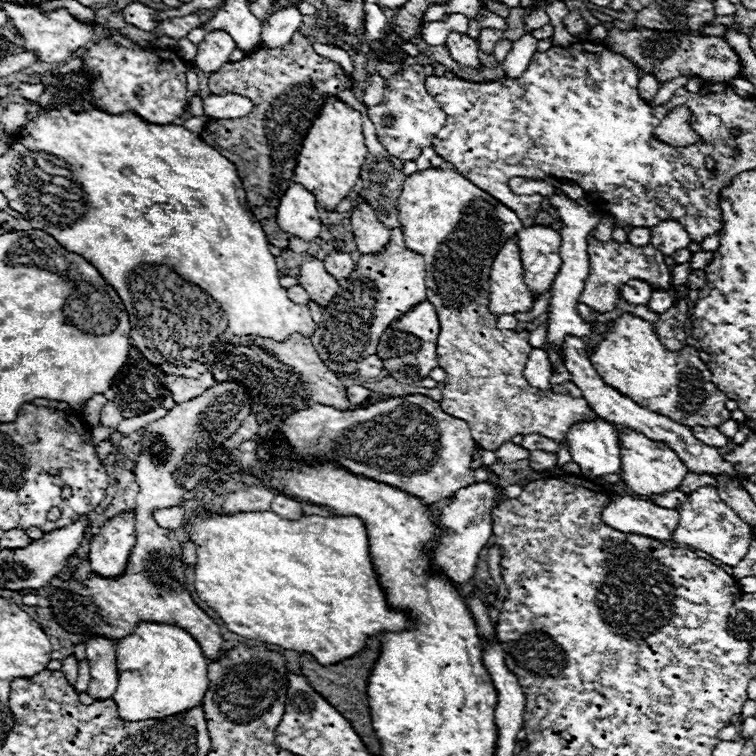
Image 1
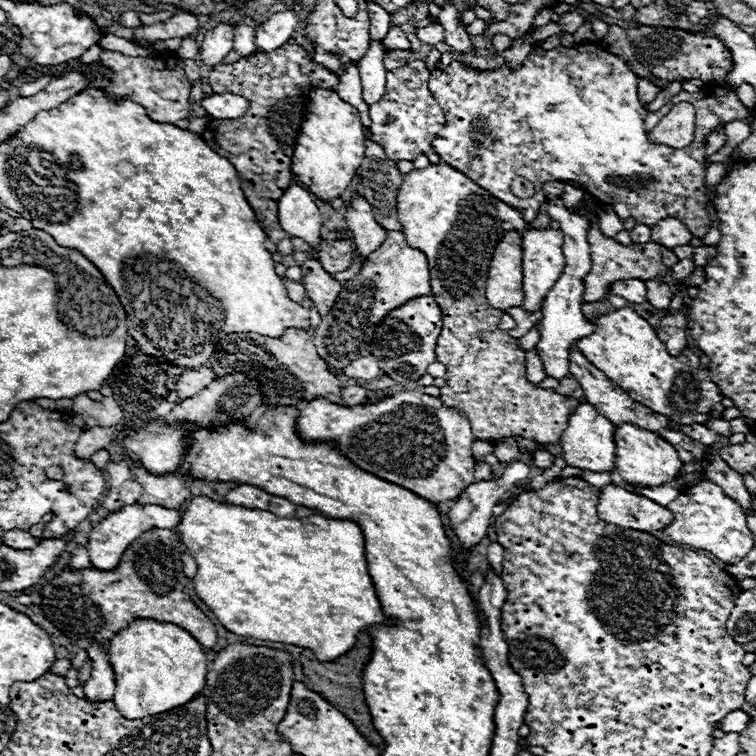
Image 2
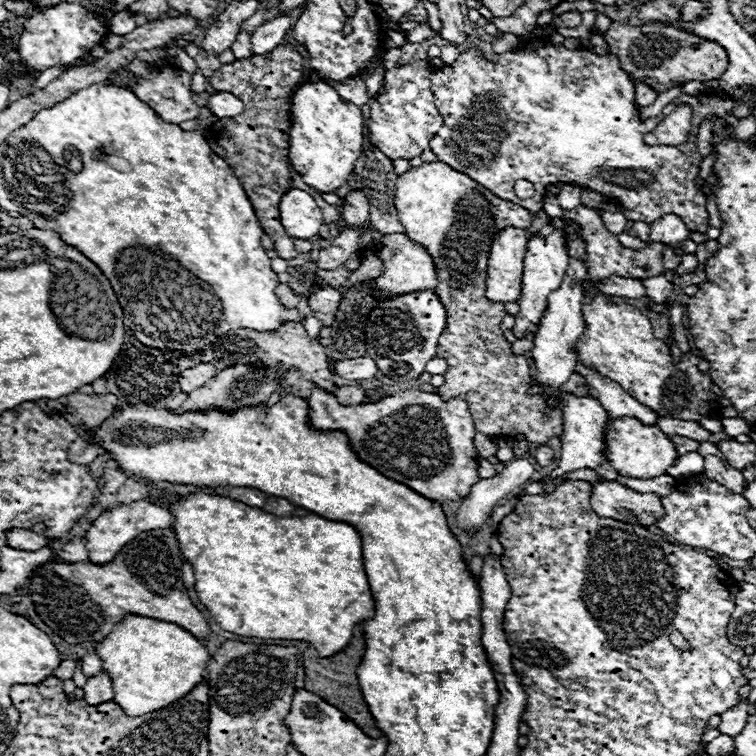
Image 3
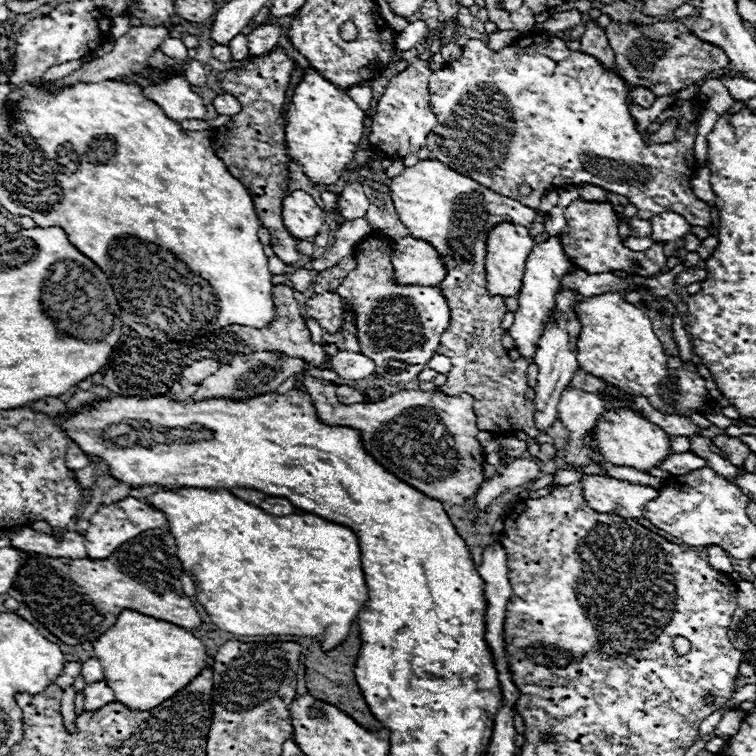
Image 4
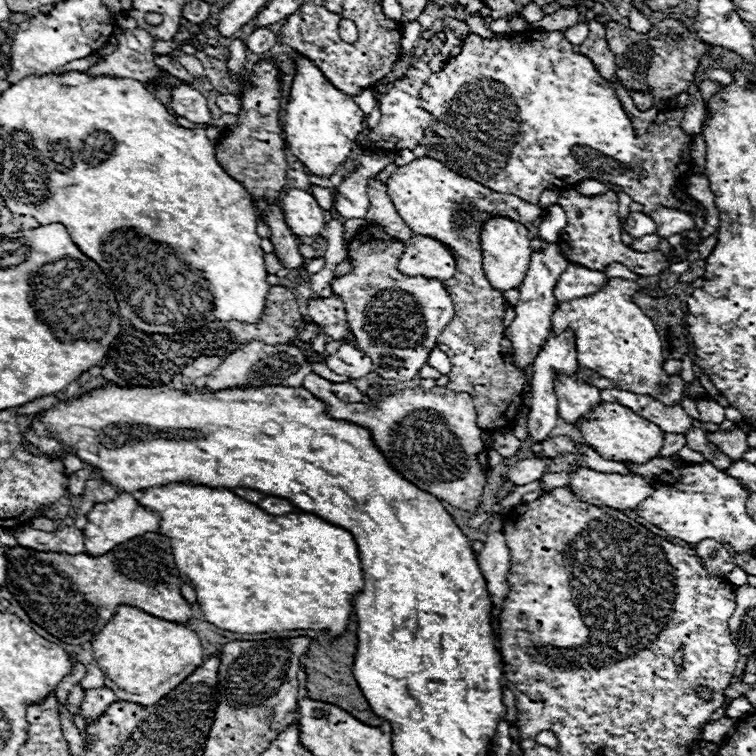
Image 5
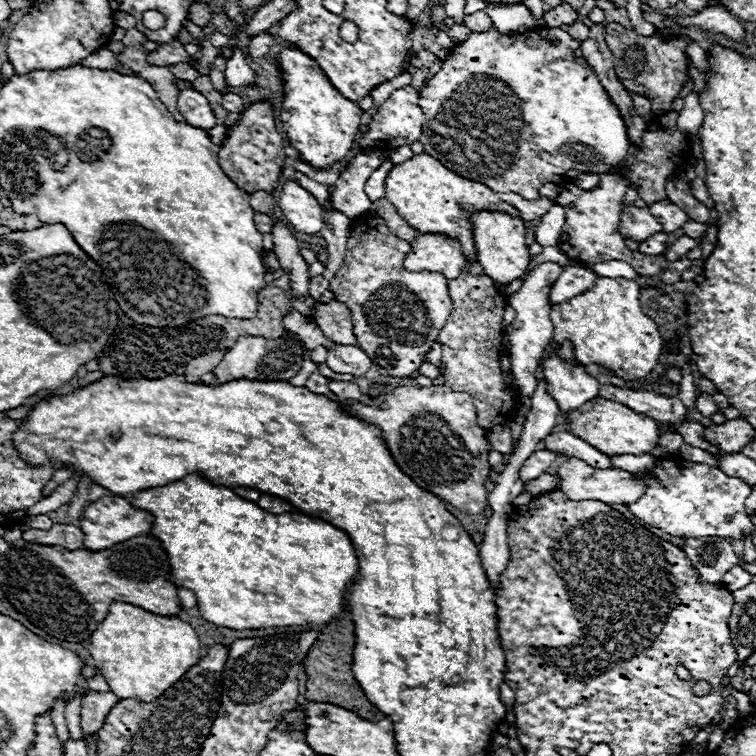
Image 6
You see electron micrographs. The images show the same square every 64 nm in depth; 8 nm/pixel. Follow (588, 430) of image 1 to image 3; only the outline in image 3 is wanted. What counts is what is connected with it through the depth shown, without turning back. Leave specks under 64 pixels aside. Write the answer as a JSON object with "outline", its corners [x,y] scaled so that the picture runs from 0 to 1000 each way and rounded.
{"outline":[[[746,521],[741,526],[743,537],[743,553],[746,553],[746,577],[743,577],[743,603],[738,611],[738,619],[725,627],[728,635],[743,630],[754,622],[767,619],[788,619],[802,608],[802,593],[799,593],[799,563],[804,558],[804,548],[799,545],[796,534],[783,524],[759,524]]]}

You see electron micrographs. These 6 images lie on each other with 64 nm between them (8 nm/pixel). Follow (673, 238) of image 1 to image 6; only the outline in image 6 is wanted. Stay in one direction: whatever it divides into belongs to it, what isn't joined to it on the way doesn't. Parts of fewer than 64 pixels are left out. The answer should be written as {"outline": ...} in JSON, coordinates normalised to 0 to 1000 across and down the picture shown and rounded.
{"outline":[[[889,265],[865,267],[857,272],[857,278],[862,278],[868,291],[873,291],[873,296],[878,296],[878,307],[884,307],[884,310],[899,304],[910,294],[910,283],[899,272],[894,272]]]}

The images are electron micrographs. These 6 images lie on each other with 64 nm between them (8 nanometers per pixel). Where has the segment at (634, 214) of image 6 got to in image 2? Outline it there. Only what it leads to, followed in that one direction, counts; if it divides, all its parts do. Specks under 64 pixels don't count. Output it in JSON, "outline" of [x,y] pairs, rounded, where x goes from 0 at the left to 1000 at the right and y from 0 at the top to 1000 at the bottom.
{"outline":[[[841,296],[836,304],[833,304],[833,312],[841,323],[852,323],[852,320],[860,320],[860,299],[849,299],[849,296]]]}

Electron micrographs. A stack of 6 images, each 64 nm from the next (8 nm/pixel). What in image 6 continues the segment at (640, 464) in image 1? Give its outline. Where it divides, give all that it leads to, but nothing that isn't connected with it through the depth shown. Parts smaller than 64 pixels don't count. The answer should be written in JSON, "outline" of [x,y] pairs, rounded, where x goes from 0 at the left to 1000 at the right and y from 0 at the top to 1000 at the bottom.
{"outline":[[[796,524],[786,526],[783,532],[767,537],[767,542],[749,545],[746,548],[751,558],[751,569],[778,585],[780,590],[788,590],[788,595],[799,598],[802,603],[810,601],[857,601],[870,587],[870,561],[862,553],[854,553],[854,548],[844,548],[836,540],[802,529]]]}

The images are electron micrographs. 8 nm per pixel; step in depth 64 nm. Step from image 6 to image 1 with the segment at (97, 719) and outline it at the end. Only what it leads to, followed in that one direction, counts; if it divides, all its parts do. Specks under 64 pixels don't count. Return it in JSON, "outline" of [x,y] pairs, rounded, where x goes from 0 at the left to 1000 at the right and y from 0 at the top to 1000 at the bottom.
{"outline":[[[119,844],[114,849],[114,870],[119,878],[122,902],[116,905],[116,918],[124,926],[143,926],[153,915],[156,889],[153,889],[153,847],[148,844]]]}

